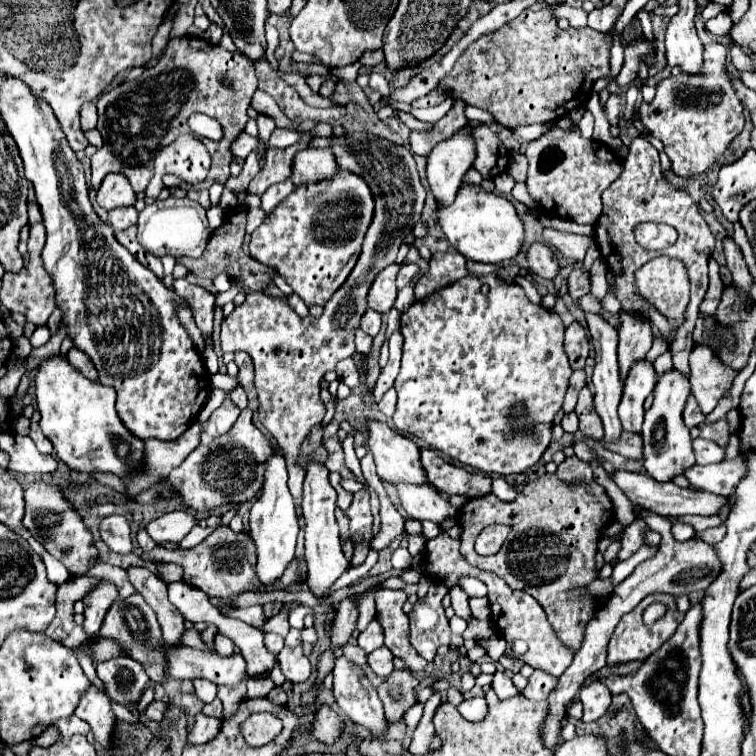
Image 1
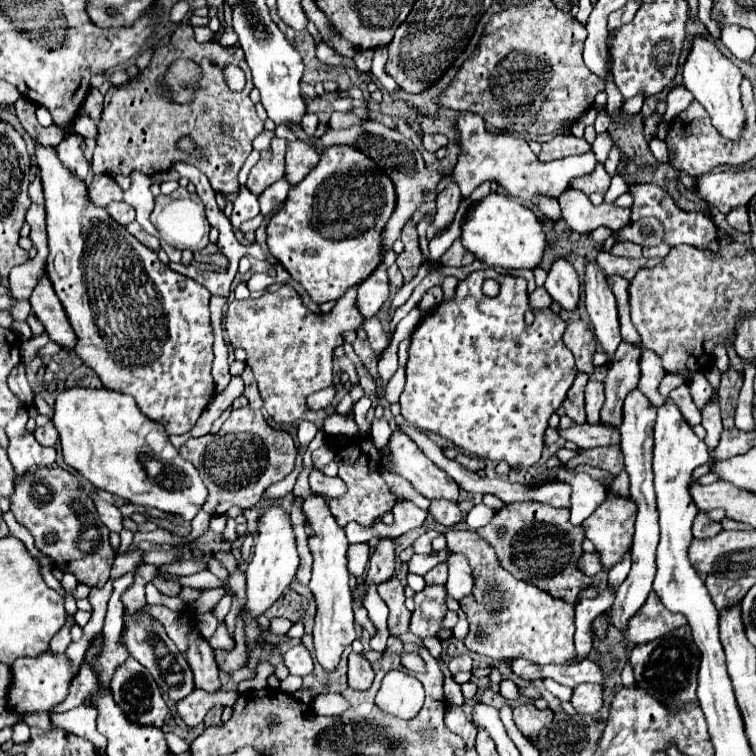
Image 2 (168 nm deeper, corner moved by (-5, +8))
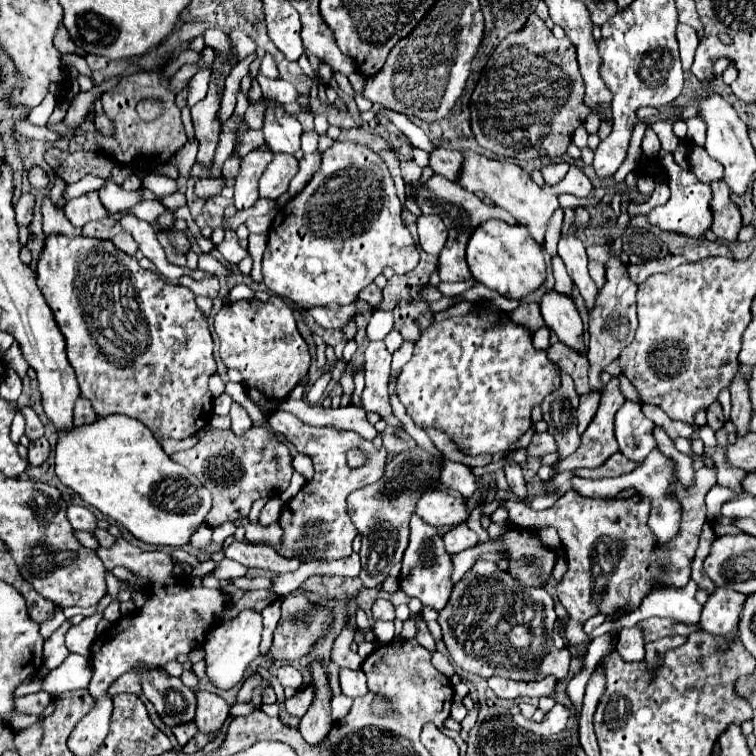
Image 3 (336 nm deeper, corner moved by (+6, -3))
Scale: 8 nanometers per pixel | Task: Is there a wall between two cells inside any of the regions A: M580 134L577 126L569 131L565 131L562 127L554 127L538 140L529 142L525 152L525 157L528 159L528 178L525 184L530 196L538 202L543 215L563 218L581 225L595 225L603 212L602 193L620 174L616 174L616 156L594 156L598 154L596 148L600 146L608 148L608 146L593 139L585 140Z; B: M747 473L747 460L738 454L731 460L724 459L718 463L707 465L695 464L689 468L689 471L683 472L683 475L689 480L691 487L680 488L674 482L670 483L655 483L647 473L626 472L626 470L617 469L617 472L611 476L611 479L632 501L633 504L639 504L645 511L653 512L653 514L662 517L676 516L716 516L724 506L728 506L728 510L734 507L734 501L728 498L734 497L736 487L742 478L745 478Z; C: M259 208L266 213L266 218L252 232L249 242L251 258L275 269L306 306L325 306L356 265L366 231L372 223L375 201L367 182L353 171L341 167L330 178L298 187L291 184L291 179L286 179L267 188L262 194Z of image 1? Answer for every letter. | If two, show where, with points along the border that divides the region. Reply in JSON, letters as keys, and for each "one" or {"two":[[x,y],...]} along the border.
{"A":"one","B":{"two":[[690,487],[704,489],[711,493],[724,495],[727,498]]},"C":{"two":[[295,187],[280,201],[266,215]]}}

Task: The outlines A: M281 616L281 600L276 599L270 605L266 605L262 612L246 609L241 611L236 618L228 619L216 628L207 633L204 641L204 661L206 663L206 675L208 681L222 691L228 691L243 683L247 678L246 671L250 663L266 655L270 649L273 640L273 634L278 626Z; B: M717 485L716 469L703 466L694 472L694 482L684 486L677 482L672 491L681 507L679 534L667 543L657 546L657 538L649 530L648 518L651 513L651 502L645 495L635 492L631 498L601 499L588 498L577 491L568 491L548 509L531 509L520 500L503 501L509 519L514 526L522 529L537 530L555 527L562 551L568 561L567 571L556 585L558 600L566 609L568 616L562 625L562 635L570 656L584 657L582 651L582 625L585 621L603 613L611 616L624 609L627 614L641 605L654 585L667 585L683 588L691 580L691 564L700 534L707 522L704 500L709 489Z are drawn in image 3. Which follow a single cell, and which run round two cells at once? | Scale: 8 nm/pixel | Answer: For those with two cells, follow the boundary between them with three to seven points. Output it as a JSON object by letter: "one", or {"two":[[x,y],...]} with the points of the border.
{"A":{"two":[[261,613],[262,628],[258,645],[258,651],[261,654]]},"B":"one"}

